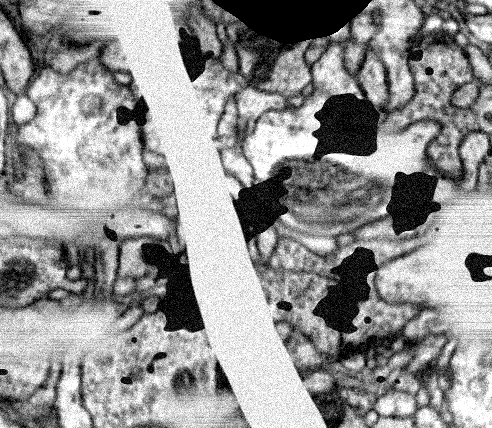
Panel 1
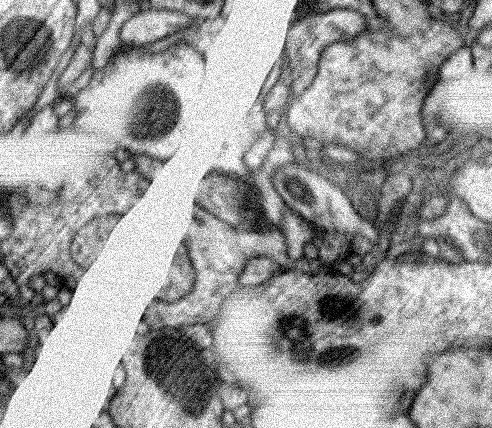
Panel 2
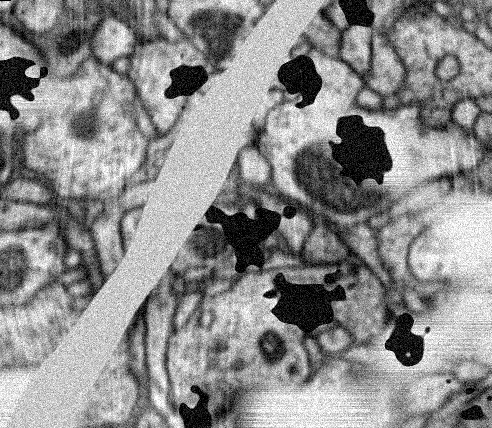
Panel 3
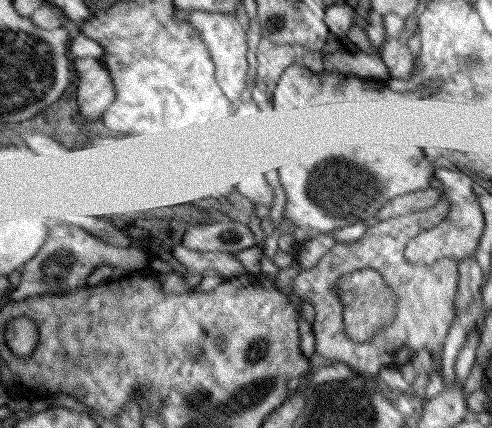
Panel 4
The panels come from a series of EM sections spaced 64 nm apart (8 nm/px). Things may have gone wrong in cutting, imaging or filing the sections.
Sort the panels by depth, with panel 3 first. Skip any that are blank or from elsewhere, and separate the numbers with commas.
3, 1, 4, 2

